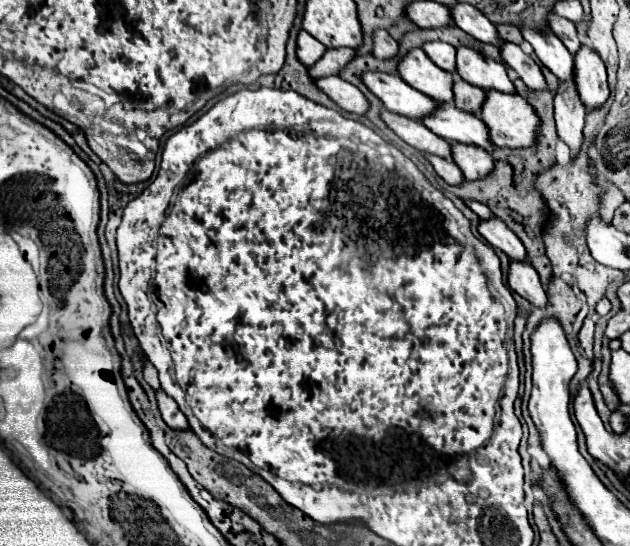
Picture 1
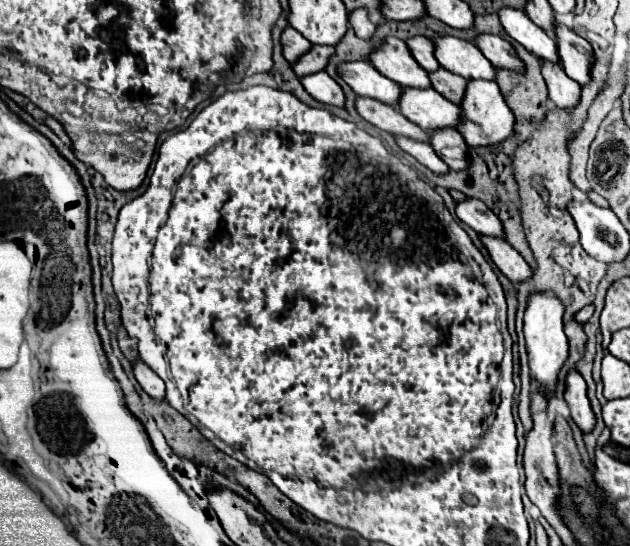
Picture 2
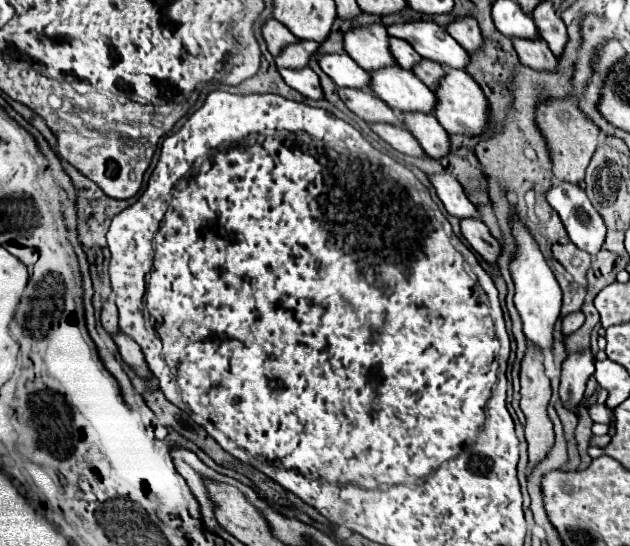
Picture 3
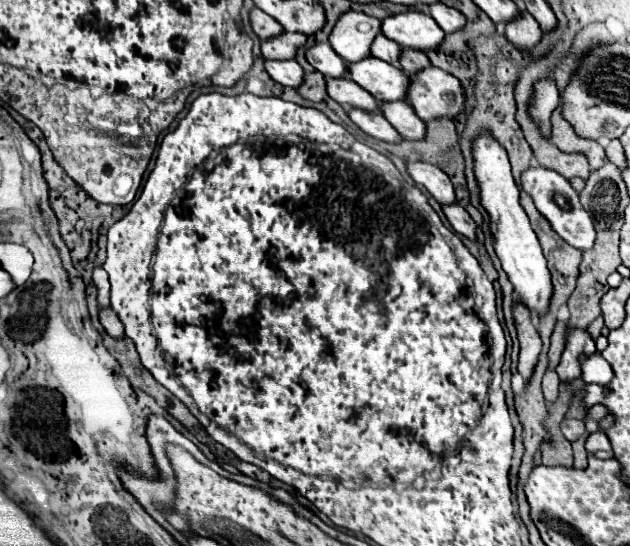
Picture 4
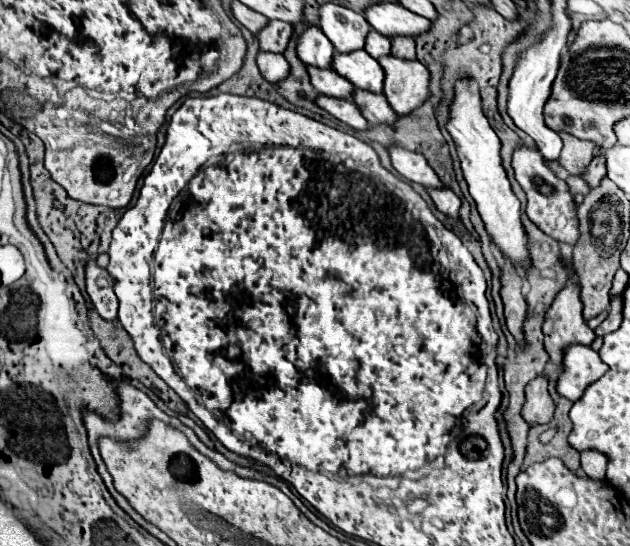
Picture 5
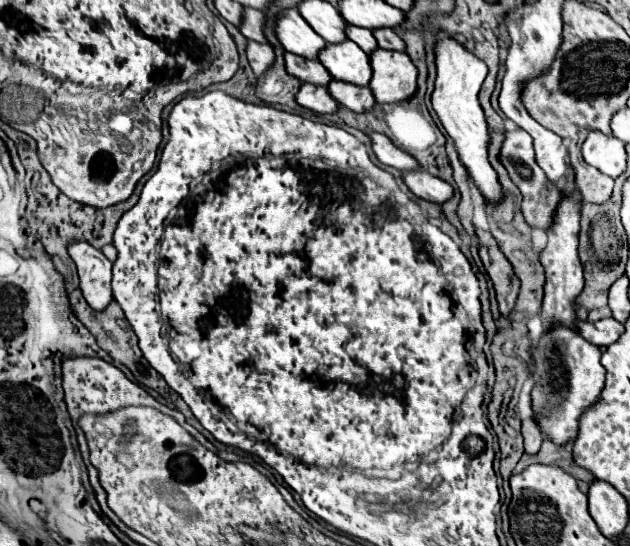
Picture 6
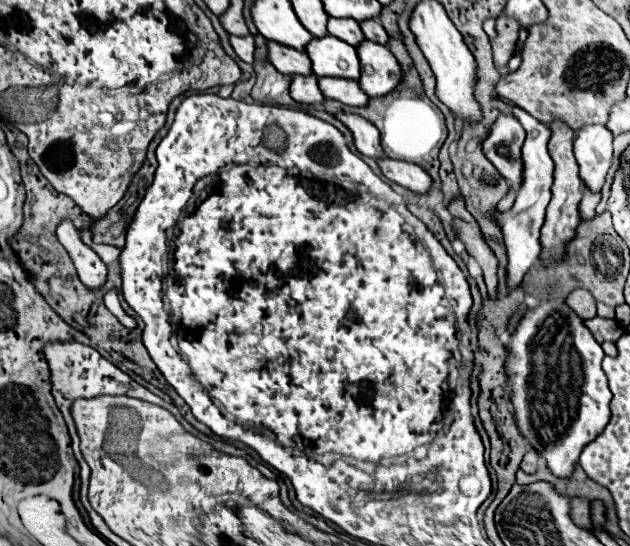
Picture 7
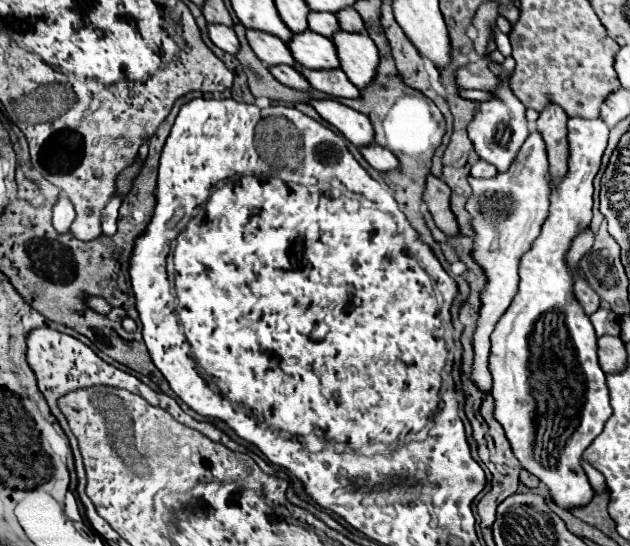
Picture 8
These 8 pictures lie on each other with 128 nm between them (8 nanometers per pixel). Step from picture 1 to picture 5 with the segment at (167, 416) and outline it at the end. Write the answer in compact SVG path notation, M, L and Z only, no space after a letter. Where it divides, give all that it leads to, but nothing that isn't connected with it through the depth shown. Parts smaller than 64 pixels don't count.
M96 262L86 264L86 292L102 318L114 320L118 316L118 300L112 288L112 276L108 276L108 270L100 268Z

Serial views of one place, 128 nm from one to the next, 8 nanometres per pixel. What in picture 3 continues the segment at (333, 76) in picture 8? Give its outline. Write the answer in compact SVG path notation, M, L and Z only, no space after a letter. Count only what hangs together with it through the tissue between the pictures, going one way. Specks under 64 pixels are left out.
M410 112L402 114L404 116L404 126L406 130L418 140L422 150L432 156L432 158L442 158L450 150L448 142L448 132L436 122L434 116L420 114L420 112Z

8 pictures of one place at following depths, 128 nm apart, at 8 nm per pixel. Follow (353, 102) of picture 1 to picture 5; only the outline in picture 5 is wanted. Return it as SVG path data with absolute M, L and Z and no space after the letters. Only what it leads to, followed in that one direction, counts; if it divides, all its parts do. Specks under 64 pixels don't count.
M258 52L256 54L256 64L260 68L260 74L270 82L276 84L278 80L286 78L290 72L290 66L286 62L286 58L282 54L274 54L274 52Z

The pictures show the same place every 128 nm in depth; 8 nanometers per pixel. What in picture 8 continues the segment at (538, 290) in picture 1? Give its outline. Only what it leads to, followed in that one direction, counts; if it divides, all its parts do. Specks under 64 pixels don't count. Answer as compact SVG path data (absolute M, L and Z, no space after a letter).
M378 144L362 146L362 148L360 148L360 154L364 156L364 160L366 160L372 168L376 168L376 170L380 170L380 172L388 172L388 170L392 170L392 168L398 166L396 156L394 156L388 148L378 146Z

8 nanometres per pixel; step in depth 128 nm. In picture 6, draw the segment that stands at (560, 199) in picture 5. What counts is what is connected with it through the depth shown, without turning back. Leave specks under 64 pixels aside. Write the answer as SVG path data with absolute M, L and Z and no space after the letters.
M516 128L516 130L512 130L512 132L506 132L506 134L504 134L502 148L500 148L500 162L502 162L502 166L508 170L510 180L512 180L512 182L520 188L520 192L522 192L520 210L522 210L526 222L528 222L532 228L542 228L542 230L546 230L548 224L552 224L552 216L554 216L556 206L558 206L558 202L560 202L560 190L546 180L544 172L542 172L540 166L536 164L530 134L524 132L522 128Z

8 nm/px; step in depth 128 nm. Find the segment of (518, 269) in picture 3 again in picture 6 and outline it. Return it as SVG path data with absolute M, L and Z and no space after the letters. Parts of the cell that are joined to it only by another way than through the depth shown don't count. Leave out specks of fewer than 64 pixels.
M438 30L438 34L436 34L434 52L436 52L438 76L436 76L436 88L432 92L432 106L434 106L436 114L440 116L446 132L454 138L460 160L468 168L468 174L474 180L474 184L478 186L478 190L482 192L482 196L486 196L492 202L500 202L502 188L500 188L494 168L488 162L488 152L486 152L488 126L486 126L482 106L478 102L478 92L488 74L488 68L484 62L478 60L478 56L468 52L456 38L446 34L444 30Z

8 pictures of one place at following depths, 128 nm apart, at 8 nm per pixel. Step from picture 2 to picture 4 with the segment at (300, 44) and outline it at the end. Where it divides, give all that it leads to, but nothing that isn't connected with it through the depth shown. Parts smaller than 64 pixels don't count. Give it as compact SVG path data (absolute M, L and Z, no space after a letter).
M252 8L250 10L250 24L252 24L252 30L254 34L264 40L264 38L272 38L272 36L278 36L282 32L280 24L276 20L272 20L272 16L268 16L266 12L258 10L258 8Z

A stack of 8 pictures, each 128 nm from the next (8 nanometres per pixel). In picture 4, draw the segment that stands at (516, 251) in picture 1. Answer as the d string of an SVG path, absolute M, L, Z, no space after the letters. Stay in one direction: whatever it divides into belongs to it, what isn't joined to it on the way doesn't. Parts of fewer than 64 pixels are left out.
M406 162L406 170L416 184L422 184L440 204L454 204L454 186L450 178L436 166L426 162Z

